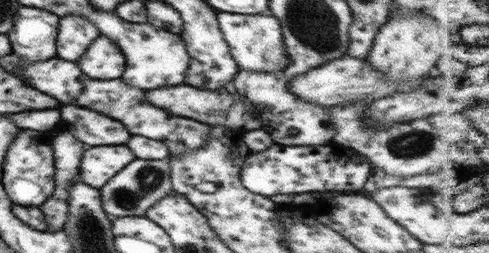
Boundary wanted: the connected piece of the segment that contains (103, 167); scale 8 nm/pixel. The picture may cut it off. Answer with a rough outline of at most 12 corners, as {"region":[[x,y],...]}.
{"region":[[92,146],[80,179],[102,188],[132,160],[128,146]]}

